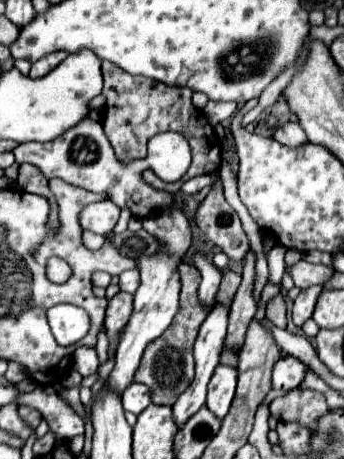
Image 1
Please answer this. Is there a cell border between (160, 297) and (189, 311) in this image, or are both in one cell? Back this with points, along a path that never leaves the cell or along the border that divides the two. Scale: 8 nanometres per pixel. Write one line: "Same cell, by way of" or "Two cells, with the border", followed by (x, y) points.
Two cells, with the border (135, 374), (147, 345), (166, 332), (179, 310), (180, 292), (182, 289), (179, 265), (182, 265), (182, 263)

